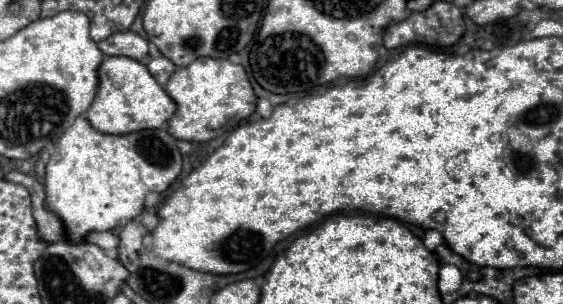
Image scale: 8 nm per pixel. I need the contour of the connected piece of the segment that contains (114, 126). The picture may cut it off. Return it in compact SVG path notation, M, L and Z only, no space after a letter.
M106 57L100 65L100 85L86 117L94 129L110 135L124 135L140 129L156 129L170 121L176 113L174 99L150 75L148 67L130 57Z

